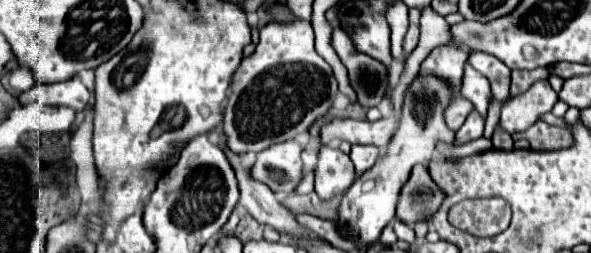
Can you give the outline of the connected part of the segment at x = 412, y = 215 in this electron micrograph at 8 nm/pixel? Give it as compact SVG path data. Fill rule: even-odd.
M414 168L400 192L396 216L408 226L414 226L414 222L418 220L430 220L430 216L440 208L442 200L444 194L432 182L428 170Z

